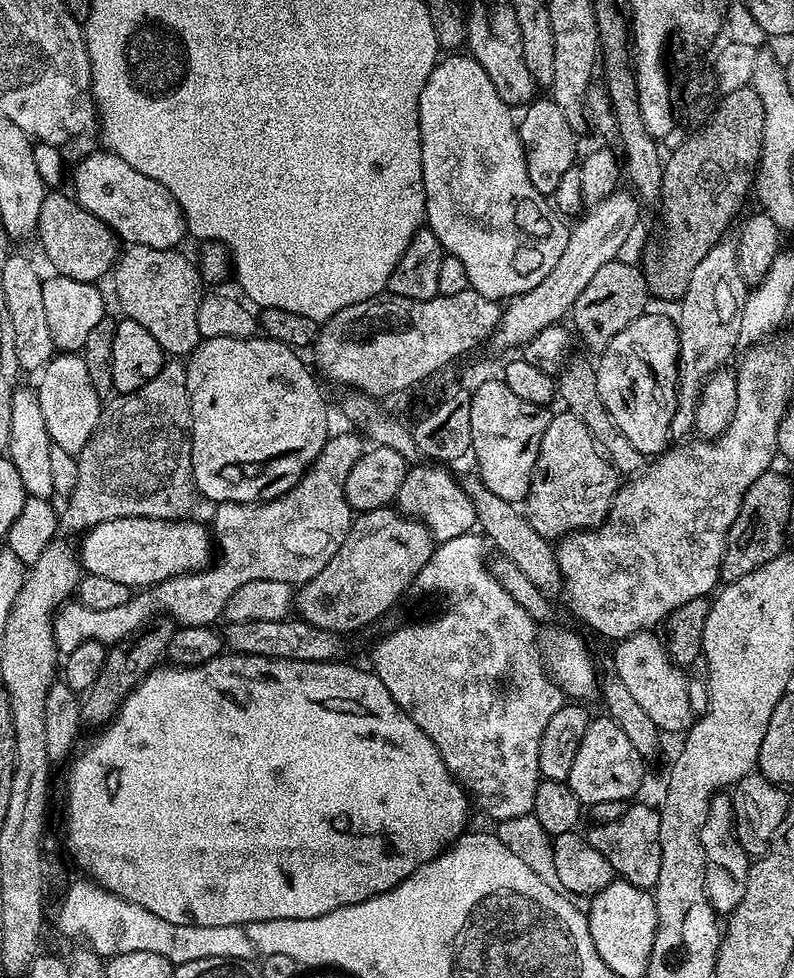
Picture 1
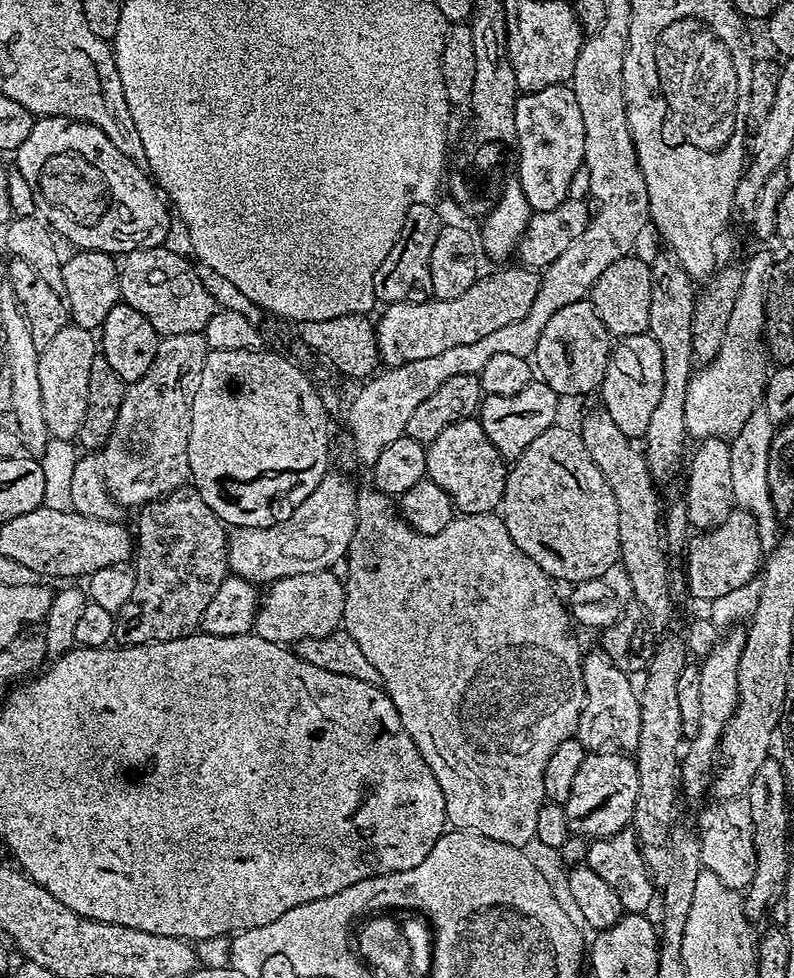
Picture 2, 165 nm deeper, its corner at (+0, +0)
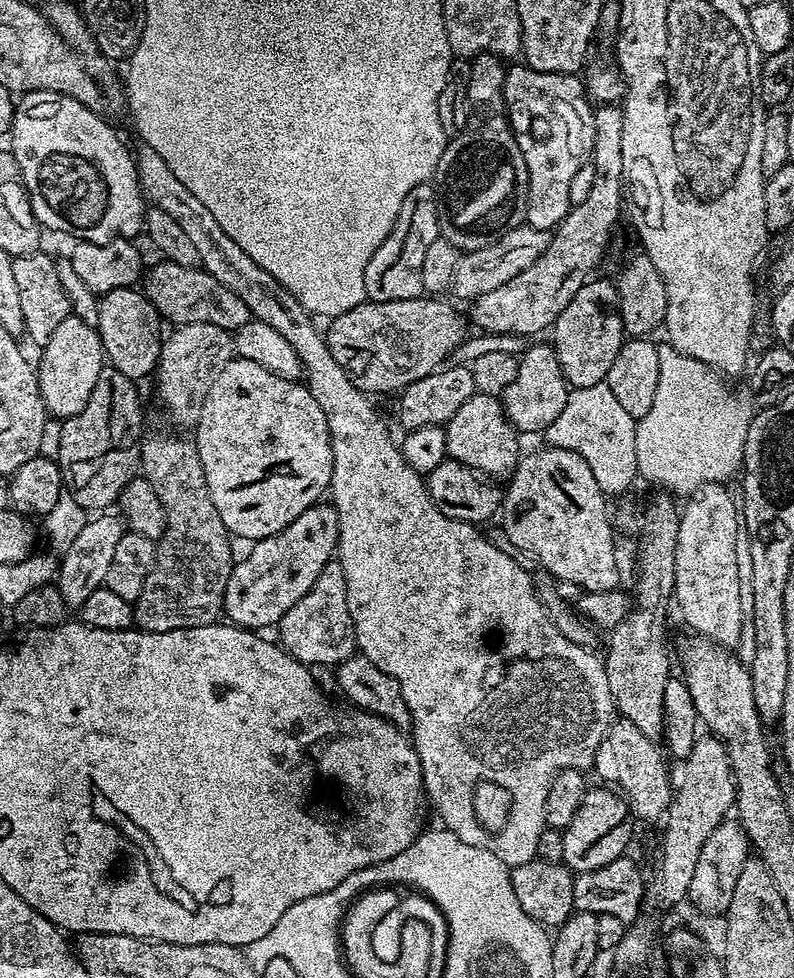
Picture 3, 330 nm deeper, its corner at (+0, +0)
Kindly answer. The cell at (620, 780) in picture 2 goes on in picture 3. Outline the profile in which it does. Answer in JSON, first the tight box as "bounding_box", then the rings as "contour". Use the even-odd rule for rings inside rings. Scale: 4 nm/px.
{"bounding_box":[562,786,633,874],"contour":[[[608,786],[599,787],[589,787],[582,798],[582,806],[578,806],[578,814],[574,814],[574,822],[562,832],[562,862],[573,874],[599,870],[629,851],[633,824],[630,805],[619,791]]]}

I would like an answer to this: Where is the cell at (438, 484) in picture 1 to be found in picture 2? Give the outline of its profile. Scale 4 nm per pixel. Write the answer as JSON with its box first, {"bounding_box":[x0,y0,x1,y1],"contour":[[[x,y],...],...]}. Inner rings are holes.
{"bounding_box":[426,418,509,516],"contour":[[[469,418],[446,426],[438,438],[426,446],[426,476],[433,480],[452,499],[453,509],[465,516],[496,512],[504,498],[509,465],[506,458],[486,438],[479,419]]]}

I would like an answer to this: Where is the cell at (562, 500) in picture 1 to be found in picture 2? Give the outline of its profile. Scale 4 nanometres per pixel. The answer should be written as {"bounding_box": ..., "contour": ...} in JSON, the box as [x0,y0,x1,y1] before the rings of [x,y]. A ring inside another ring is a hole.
{"bounding_box":[502,426,620,585],"contour":[[[553,426],[542,430],[542,434],[538,434],[538,438],[534,438],[534,442],[530,442],[530,446],[526,446],[526,450],[521,456],[515,457],[511,461],[508,469],[508,477],[506,478],[506,486],[504,487],[504,498],[502,501],[502,515],[506,530],[510,530],[510,538],[514,538],[514,546],[518,546],[518,550],[522,550],[522,554],[526,554],[534,562],[538,562],[538,566],[553,581],[569,580],[569,585],[586,582],[588,579],[598,579],[607,577],[608,571],[612,567],[617,567],[620,558],[620,543],[618,542],[618,502],[614,502],[614,494],[610,490],[610,486],[606,482],[606,478],[602,474],[602,470],[598,470],[598,466],[594,466],[594,458],[590,458],[590,454],[586,450],[586,446],[582,442],[579,431],[575,427],[560,428],[561,426]]]}

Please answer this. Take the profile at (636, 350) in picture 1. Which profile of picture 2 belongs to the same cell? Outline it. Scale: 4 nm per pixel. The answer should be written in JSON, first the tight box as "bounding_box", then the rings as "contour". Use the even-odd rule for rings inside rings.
{"bounding_box":[598,334,662,438],"contour":[[[647,334],[619,337],[608,357],[608,369],[598,392],[604,395],[604,411],[614,418],[614,426],[622,434],[630,438],[647,436],[650,418],[658,407],[658,398],[662,398],[662,350],[658,350],[658,342]]]}

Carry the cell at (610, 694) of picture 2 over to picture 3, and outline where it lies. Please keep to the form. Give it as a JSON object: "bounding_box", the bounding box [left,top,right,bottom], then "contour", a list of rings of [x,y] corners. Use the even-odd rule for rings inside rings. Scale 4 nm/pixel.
{"bounding_box":[594,718,674,821],"contour":[[[616,718],[598,746],[594,772],[604,779],[601,781],[605,785],[615,786],[623,793],[630,805],[631,815],[637,821],[659,821],[667,813],[674,791],[674,780],[673,777],[668,777],[664,760],[666,761],[665,753],[657,741],[646,738],[646,734],[642,734],[642,730],[634,726],[634,722]]]}

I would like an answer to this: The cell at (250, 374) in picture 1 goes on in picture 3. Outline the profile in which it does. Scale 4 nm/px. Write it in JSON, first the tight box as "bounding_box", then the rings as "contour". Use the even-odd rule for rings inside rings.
{"bounding_box":[194,358,332,542],"contour":[[[234,358],[214,378],[194,429],[194,443],[202,458],[206,486],[218,518],[222,518],[233,537],[241,536],[247,542],[279,534],[317,503],[332,482],[332,447],[322,406],[314,402],[314,394],[303,383],[282,378],[258,366],[258,362]]]}

